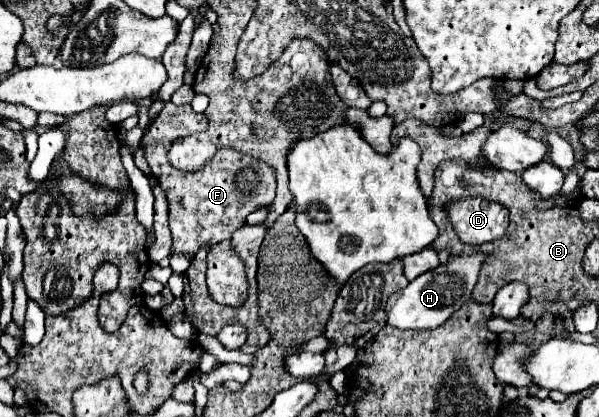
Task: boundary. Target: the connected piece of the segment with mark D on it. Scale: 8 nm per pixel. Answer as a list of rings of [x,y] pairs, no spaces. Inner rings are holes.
[[[461,197],[449,201],[445,211],[459,239],[471,245],[501,239],[509,225],[507,207],[483,197]]]

